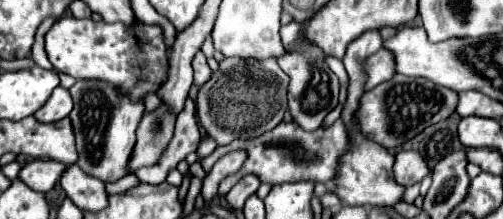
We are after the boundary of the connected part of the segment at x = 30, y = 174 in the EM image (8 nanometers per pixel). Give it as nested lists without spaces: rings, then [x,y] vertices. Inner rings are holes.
[[[37,158],[35,162],[29,162],[21,168],[19,178],[33,190],[37,192],[49,192],[57,180],[61,178],[61,172],[65,172],[65,164],[55,162],[55,160],[43,160]]]

